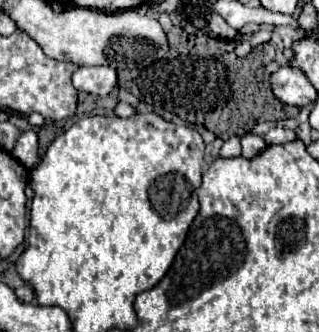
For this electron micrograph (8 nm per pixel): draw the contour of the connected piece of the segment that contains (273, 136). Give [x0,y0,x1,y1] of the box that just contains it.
[264,127,296,145]

